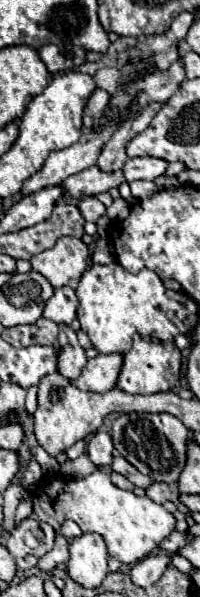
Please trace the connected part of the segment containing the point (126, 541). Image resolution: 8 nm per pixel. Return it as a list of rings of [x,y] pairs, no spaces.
[[[96,470],[80,480],[68,480],[64,476],[52,476],[40,486],[40,496],[34,496],[34,510],[30,514],[34,520],[44,520],[56,530],[56,544],[48,556],[42,556],[38,562],[40,570],[52,570],[58,564],[68,560],[68,540],[62,534],[62,524],[66,520],[78,522],[84,532],[96,532],[104,538],[108,554],[118,558],[124,564],[136,564],[146,558],[158,544],[174,530],[174,516],[150,498],[140,498],[134,492],[120,490],[110,482],[110,476]]]

